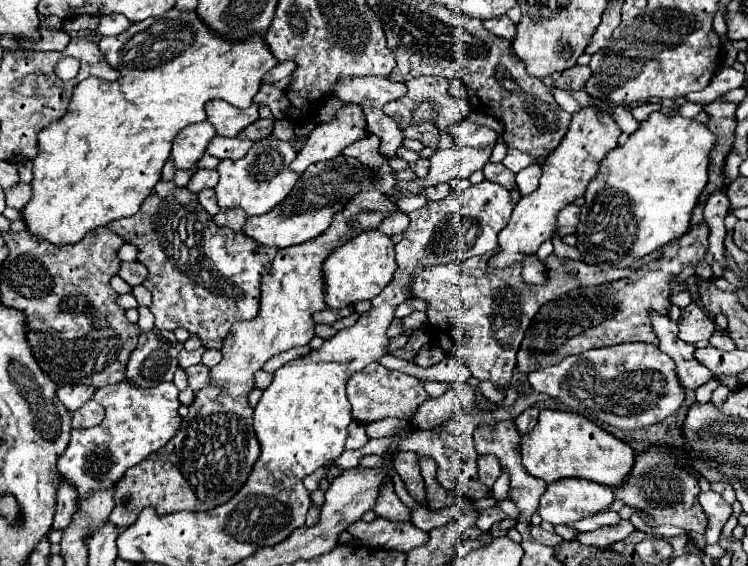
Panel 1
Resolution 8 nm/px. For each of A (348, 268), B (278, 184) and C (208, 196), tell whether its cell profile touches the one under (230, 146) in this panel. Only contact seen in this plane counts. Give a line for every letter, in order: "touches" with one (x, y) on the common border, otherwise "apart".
A: apart
B: touches (238, 158)
C: apart

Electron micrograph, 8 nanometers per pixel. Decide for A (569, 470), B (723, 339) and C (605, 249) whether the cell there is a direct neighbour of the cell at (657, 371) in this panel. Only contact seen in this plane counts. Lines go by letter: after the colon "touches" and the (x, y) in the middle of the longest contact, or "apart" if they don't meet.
A: touches (587, 418)
B: apart
C: apart

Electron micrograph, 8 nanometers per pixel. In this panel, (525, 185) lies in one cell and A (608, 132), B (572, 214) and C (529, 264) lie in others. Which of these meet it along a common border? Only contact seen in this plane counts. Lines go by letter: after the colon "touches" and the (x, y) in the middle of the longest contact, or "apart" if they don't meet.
A: touches (538, 180)
B: apart
C: apart

